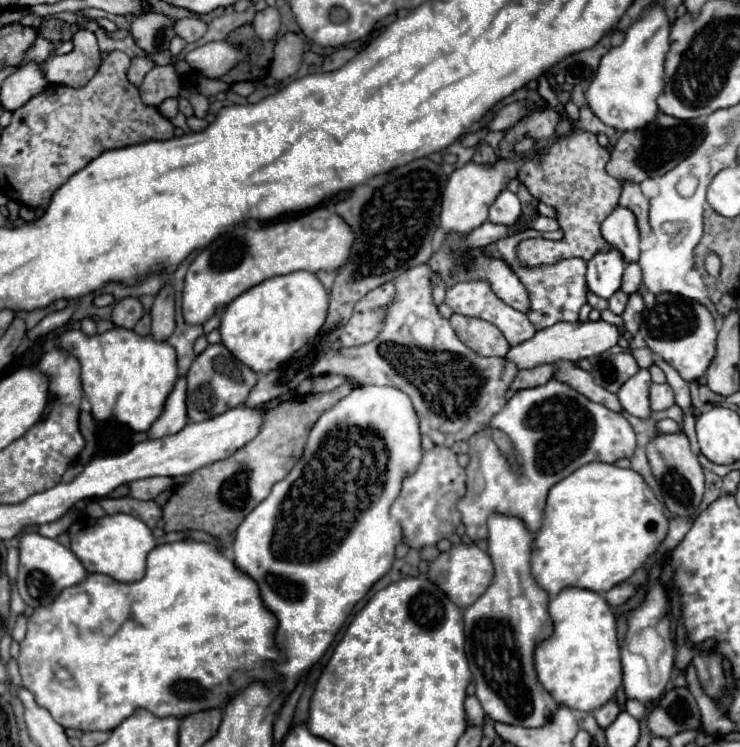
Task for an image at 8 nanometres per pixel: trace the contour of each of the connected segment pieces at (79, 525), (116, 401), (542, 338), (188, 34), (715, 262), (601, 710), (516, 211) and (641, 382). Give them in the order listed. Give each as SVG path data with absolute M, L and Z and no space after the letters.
M126 513L104 515L100 519L78 519L70 525L68 535L74 543L74 555L80 559L88 573L104 573L122 583L140 581L144 577L146 557L156 547L152 531L140 519Z
M114 327L90 337L80 329L70 329L54 337L52 345L80 361L82 387L92 405L92 415L98 421L116 419L132 431L148 431L152 427L178 377L176 351L166 341L156 341L152 335L140 337L132 329Z
M560 321L552 327L540 329L536 331L536 335L532 339L528 339L522 345L516 345L508 351L506 359L514 361L518 369L532 369L532 365L542 365L544 361L548 363L556 363L558 359L568 359L568 361L580 361L584 357L596 357L608 349L612 349L616 343L620 341L620 331L614 323L608 321Z
M180 19L180 21L176 21L174 29L176 29L178 37L192 43L192 41L198 41L206 33L208 23L204 23L202 19Z
M714 253L706 255L704 269L706 269L706 273L708 273L708 275L712 275L712 277L718 277L718 273L720 273L720 267L722 267L722 263L720 263L720 257L718 257L718 255L714 255Z
M612 699L612 701L608 701L606 705L598 707L592 715L596 717L598 725L600 725L602 729L606 729L606 727L608 727L616 717L618 717L618 713L620 713L620 707L618 707L618 703Z
M504 189L490 207L490 221L510 225L520 217L520 209L522 209L522 205L520 205L518 197L512 191Z
M638 369L636 375L632 375L618 391L618 399L624 407L634 417L648 419L652 409L648 401L648 389L650 389L650 371L648 369Z

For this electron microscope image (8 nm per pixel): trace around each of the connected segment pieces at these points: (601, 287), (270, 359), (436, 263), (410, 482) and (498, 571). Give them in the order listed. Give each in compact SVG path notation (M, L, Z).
M612 247L608 251L598 251L588 261L586 281L588 281L590 291L604 299L610 299L612 293L616 293L616 289L620 289L624 267L626 267L626 261L616 247Z
M296 271L266 279L238 295L224 311L220 323L222 343L230 353L256 373L268 373L288 361L314 337L326 321L328 293L320 279L310 271Z
M446 233L440 249L432 255L432 261L428 261L428 265L432 265L432 271L436 271L442 277L444 287L450 289L462 281L488 281L492 291L496 293L496 297L500 297L510 307L526 313L528 311L528 293L524 293L524 287L520 285L520 281L516 281L516 275L508 269L508 265L502 259L490 257L484 249L472 247L468 251L460 251L460 245L464 241L466 241L466 233Z
M434 447L424 453L418 469L404 479L402 491L398 499L392 503L392 517L396 517L404 529L404 541L414 547L422 549L426 545L436 545L440 539L448 539L456 533L460 523L460 513L456 509L460 497L464 497L466 473L456 461L456 453L448 447Z
M492 513L486 541L494 563L494 579L486 593L464 609L466 659L476 683L476 697L490 719L542 727L558 709L558 703L536 683L534 671L536 643L552 635L552 619L548 615L548 593L532 581L530 573L532 533L520 517Z

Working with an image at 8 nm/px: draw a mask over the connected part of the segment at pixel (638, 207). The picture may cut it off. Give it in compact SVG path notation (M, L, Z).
M620 181L622 183L622 197L620 197L620 205L632 209L632 213L636 213L638 219L638 227L640 231L648 231L648 199L642 195L640 185L634 181Z

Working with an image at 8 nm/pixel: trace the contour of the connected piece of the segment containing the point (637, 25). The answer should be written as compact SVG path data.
M652 1L642 11L642 17L626 29L624 43L612 47L602 57L594 81L586 91L588 105L594 111L594 115L600 117L600 121L624 133L644 129L648 123L656 119L656 115L660 113L656 99L664 93L664 59L670 49L668 35L668 15L660 1Z

